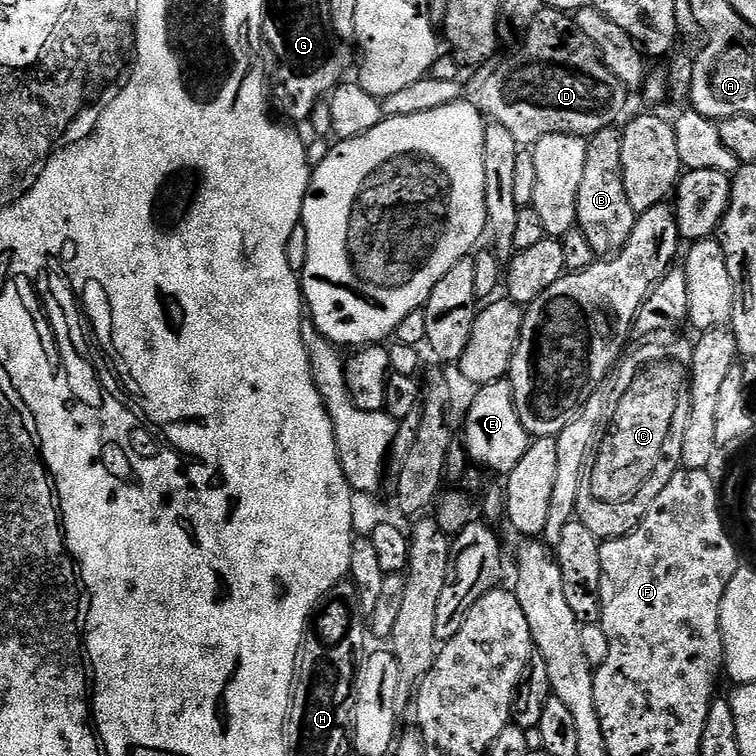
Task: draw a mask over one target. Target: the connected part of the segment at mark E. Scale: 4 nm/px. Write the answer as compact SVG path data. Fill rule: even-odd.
M507 379L490 382L475 389L476 397L464 416L464 437L462 443L468 452L468 459L473 465L481 464L492 472L507 474L518 466L522 454L526 454L530 437L526 426L518 418L518 410L514 406L512 386Z

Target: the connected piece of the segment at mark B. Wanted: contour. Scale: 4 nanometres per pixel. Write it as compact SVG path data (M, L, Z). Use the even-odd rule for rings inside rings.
M613 126L587 137L586 170L582 170L582 186L578 186L576 222L600 258L611 258L624 249L638 215L630 206L630 198L626 198L626 186L622 182L620 133L621 129Z

